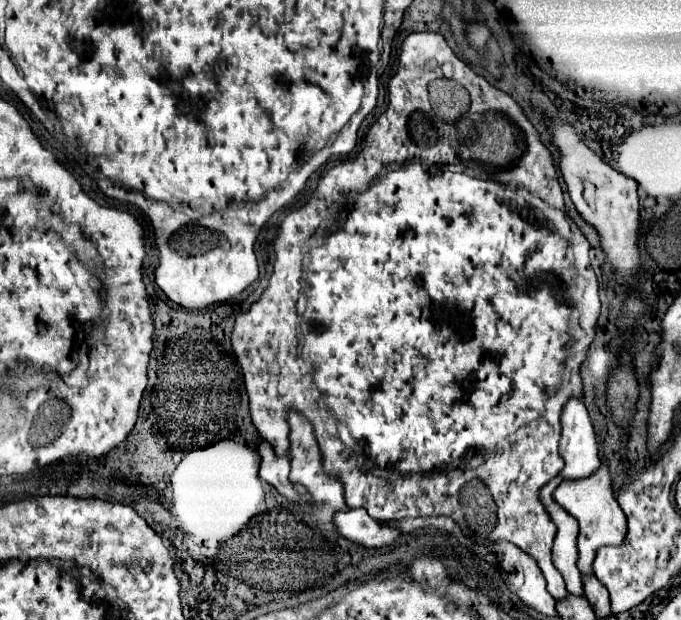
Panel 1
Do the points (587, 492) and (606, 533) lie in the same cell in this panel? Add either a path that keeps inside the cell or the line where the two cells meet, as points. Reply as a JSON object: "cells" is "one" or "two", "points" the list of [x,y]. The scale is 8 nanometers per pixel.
{"cells":"one","points":[[601,512]]}

